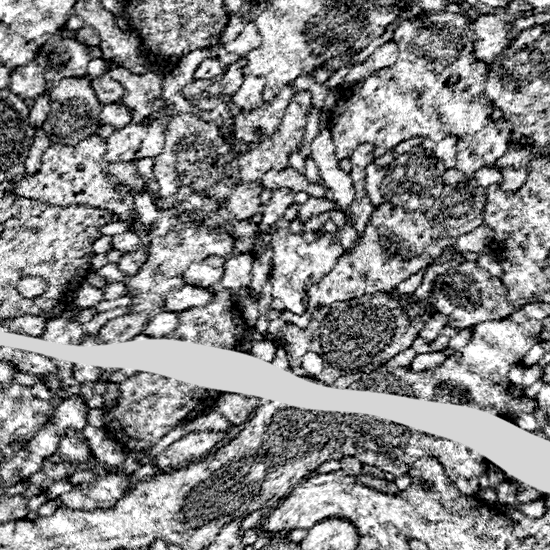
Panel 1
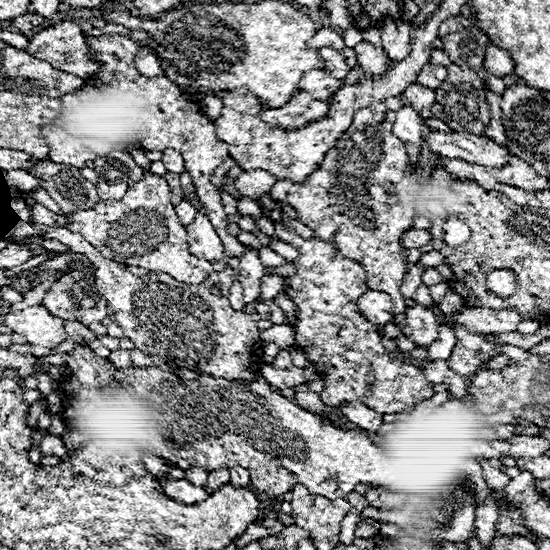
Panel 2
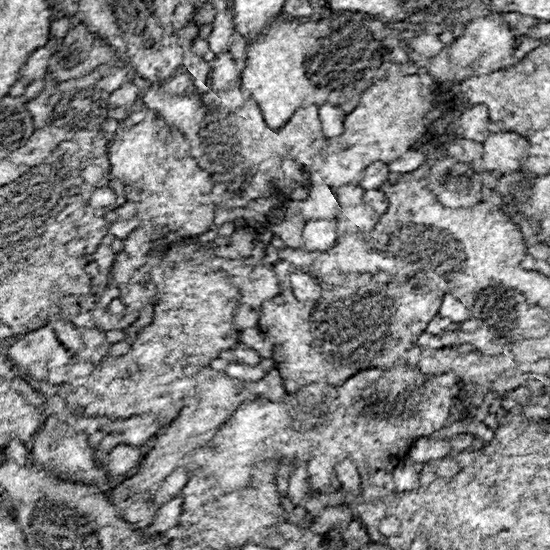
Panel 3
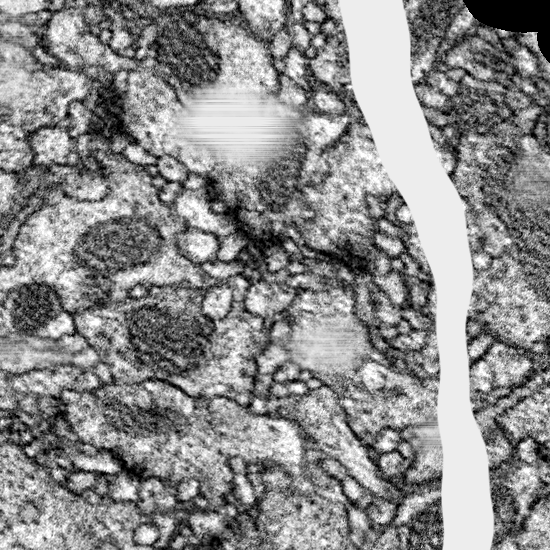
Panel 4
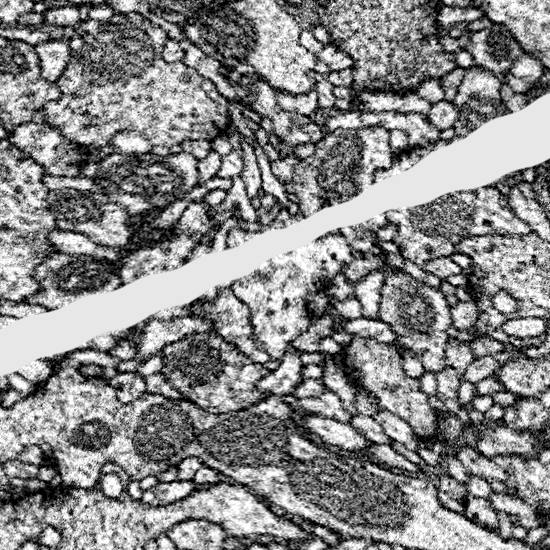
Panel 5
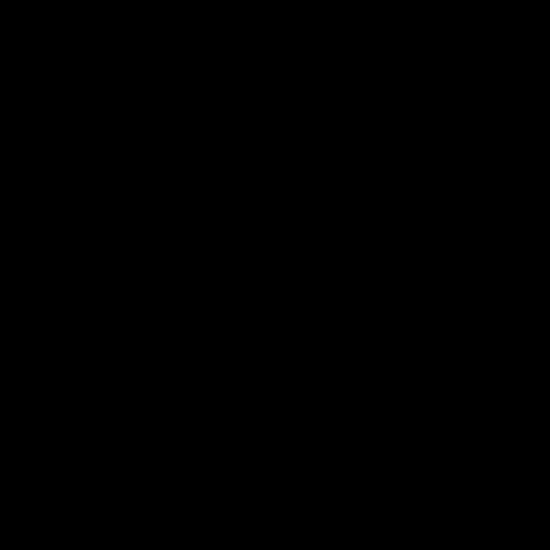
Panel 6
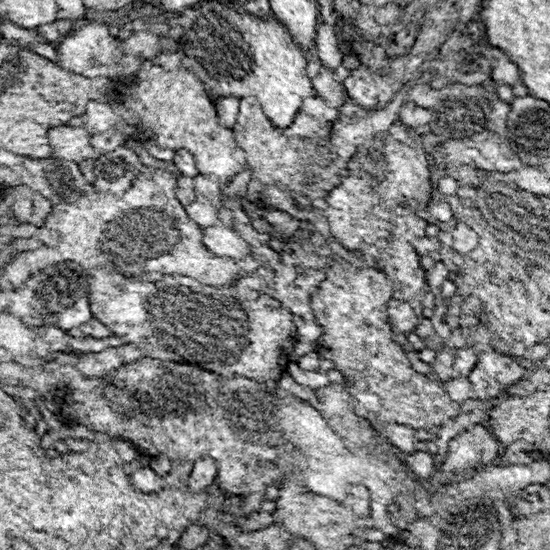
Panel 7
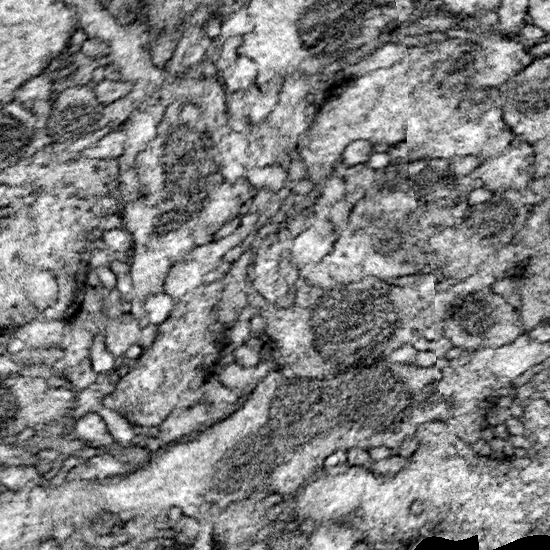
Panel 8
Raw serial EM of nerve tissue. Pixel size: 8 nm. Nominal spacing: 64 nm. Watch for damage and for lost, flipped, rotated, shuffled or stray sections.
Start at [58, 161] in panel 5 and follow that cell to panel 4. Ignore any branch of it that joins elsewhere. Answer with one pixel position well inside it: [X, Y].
[54, 146]

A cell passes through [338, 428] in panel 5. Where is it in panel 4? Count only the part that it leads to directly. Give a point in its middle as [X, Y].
[391, 440]

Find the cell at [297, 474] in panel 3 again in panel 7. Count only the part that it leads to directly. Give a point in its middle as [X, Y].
[250, 502]

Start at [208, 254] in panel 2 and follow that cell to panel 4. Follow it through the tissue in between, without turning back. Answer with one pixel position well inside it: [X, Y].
[200, 246]

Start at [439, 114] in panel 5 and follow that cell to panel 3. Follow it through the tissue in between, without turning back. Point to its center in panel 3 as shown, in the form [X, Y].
[126, 95]

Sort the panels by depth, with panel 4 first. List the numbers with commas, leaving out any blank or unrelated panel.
4, 3, 7, 2, 8, 1, 5

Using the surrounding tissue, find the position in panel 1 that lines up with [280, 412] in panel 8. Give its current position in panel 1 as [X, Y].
[275, 433]

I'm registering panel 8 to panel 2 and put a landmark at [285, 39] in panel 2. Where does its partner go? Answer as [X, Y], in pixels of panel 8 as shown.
[269, 23]

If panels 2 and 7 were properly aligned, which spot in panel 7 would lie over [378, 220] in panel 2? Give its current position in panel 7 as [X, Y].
[397, 231]

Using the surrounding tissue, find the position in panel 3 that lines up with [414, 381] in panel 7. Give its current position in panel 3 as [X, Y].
[129, 364]

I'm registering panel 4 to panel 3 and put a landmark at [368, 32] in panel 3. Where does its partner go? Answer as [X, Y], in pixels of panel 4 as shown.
[166, 28]

